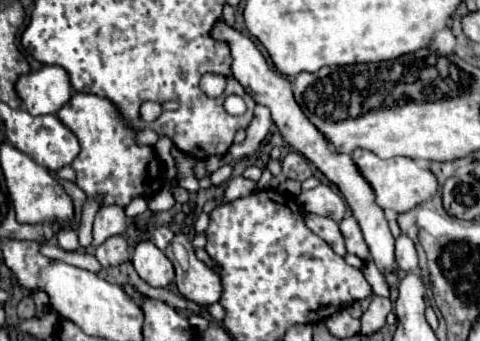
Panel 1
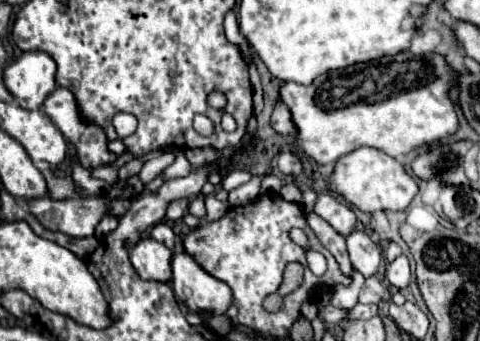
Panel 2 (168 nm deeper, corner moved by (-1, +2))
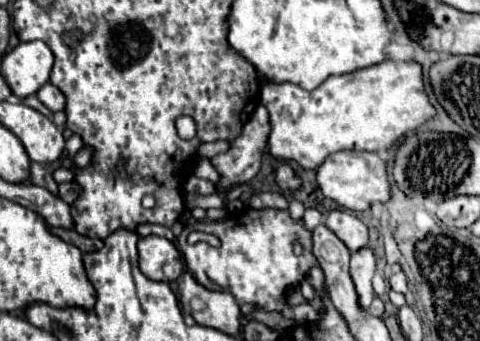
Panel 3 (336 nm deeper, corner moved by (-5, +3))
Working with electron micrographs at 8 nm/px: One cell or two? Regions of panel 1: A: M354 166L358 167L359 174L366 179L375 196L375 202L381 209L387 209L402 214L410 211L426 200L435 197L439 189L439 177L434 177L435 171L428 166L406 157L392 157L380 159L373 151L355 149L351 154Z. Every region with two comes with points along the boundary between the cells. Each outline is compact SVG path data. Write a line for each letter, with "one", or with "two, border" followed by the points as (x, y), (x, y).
A: one

